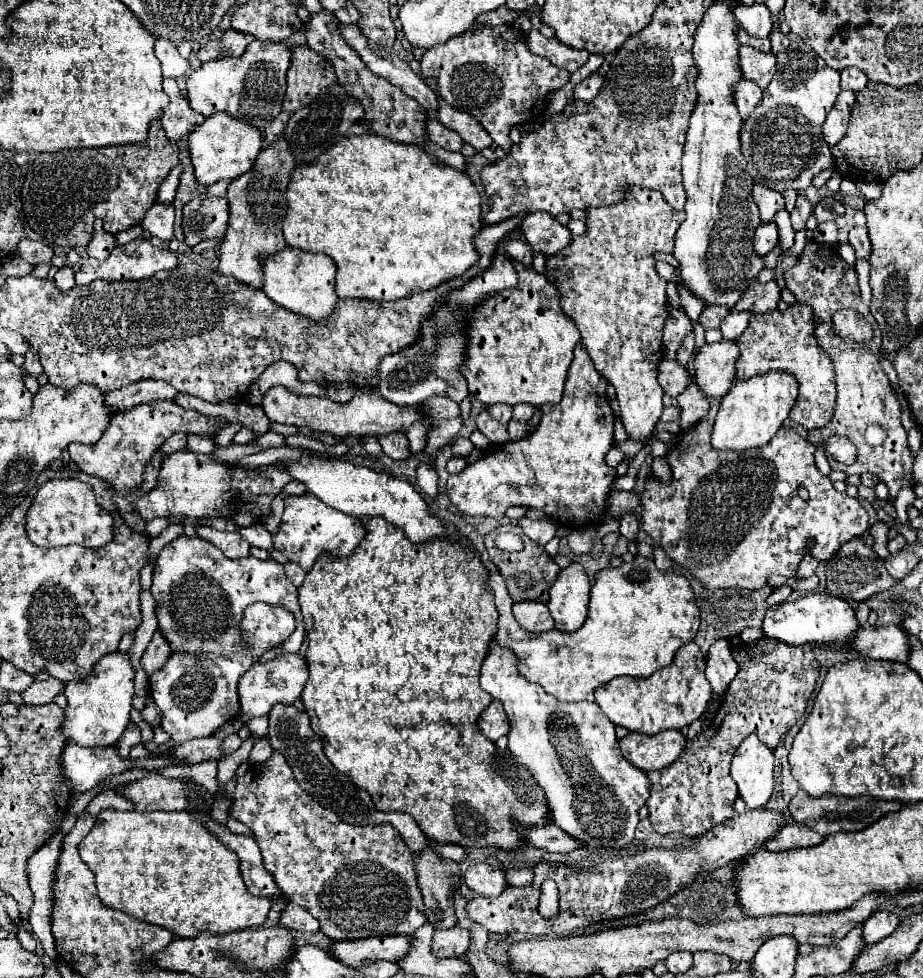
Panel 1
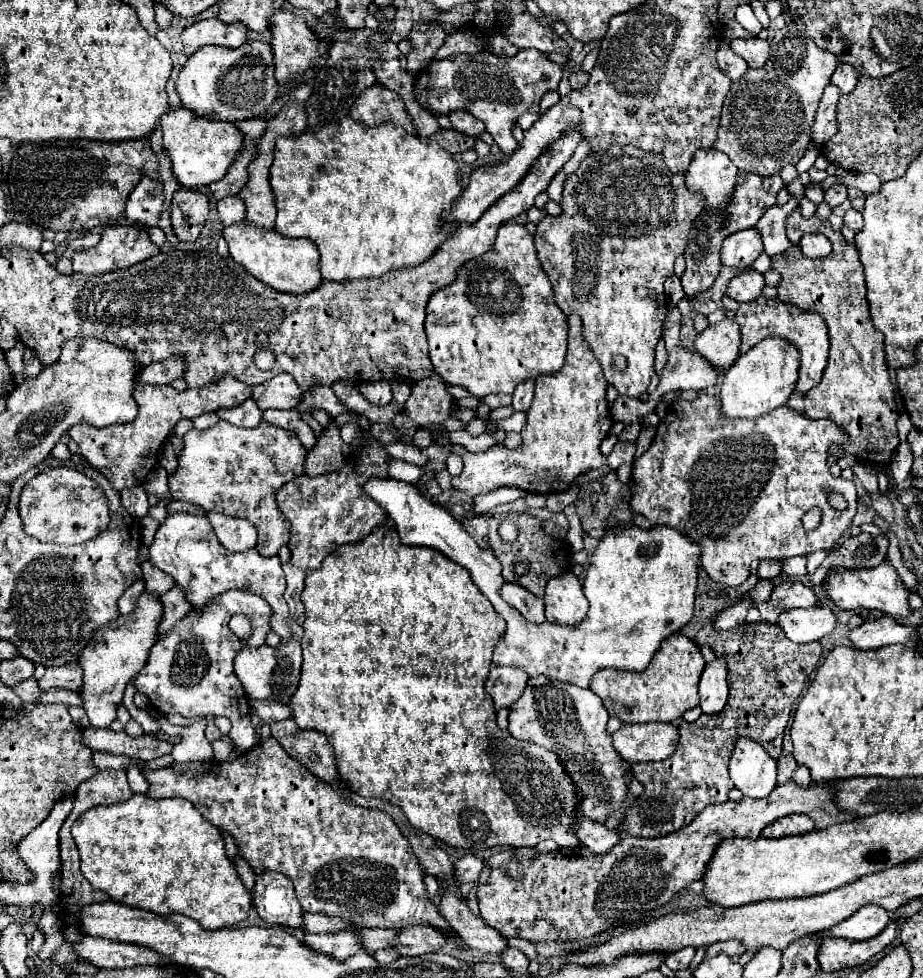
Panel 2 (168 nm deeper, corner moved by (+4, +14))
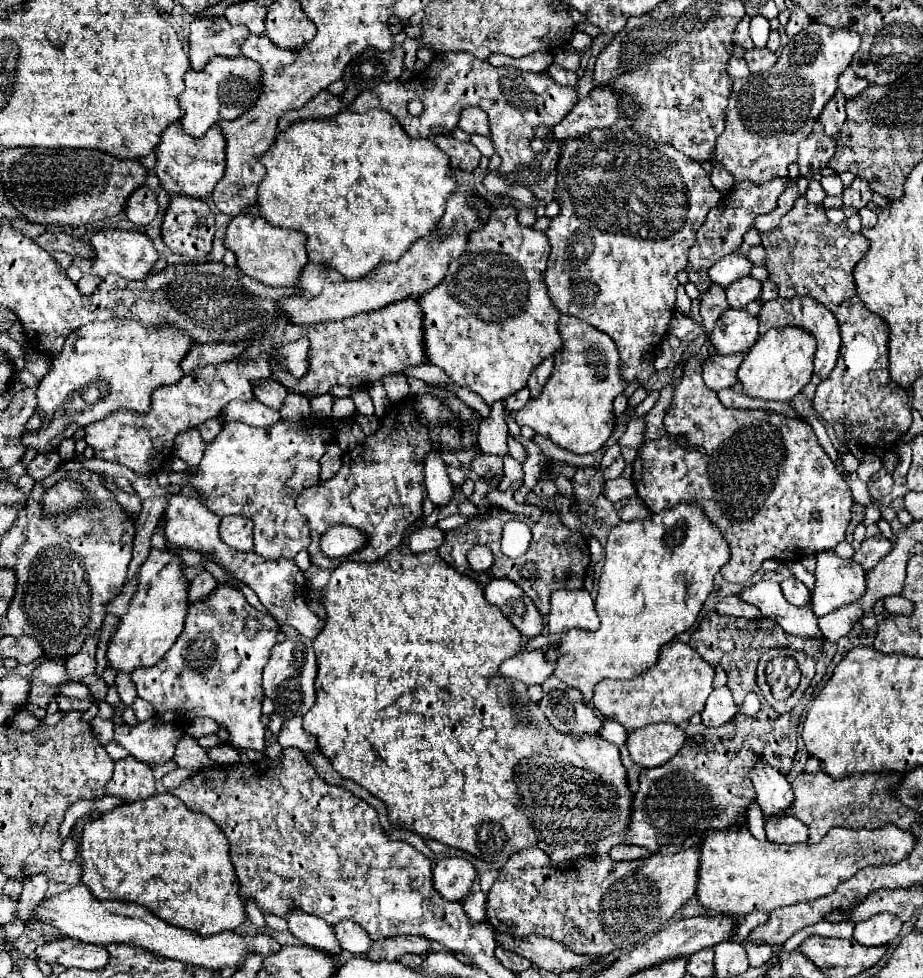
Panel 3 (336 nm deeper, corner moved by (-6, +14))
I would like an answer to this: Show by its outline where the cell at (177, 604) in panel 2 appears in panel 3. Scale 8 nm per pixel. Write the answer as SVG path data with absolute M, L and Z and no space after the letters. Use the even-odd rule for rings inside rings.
M209 571L199 573L189 585L189 601L197 601L197 599L205 597L207 593L211 593L215 589L215 585L217 585L217 581Z

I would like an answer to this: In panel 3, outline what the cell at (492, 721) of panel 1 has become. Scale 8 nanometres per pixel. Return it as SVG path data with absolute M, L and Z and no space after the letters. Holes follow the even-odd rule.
M523 649L501 665L501 673L509 675L517 681L523 681L527 687L543 683L555 671L555 665L545 661L545 657L543 657L545 651L547 649L533 649L533 651Z

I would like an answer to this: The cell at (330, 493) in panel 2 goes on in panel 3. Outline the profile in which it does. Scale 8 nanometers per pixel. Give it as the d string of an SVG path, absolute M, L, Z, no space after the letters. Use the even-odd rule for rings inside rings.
M425 393L425 395L411 395L395 405L391 405L385 413L385 417L381 419L381 427L373 433L367 435L363 443L359 443L353 451L343 455L343 461L339 471L325 481L323 485L313 485L309 489L305 489L299 497L297 497L297 509L301 515L307 517L309 527L311 527L311 545L309 545L309 555L311 561L319 567L325 569L337 569L339 567L339 559L329 559L323 555L323 551L319 549L319 539L321 535L333 527L333 525L347 525L353 523L353 527L359 527L367 533L367 543L361 551L347 555L347 561L379 561L379 557L385 557L389 553L389 549L397 547L401 543L401 535L403 531L413 525L415 521L421 519L423 515L423 499L427 497L427 489L425 489L425 475L423 475L423 467L425 467L425 457L429 451L437 449L437 451L451 451L457 455L457 459L461 461L461 465L469 467L473 463L473 459L481 453L479 443L477 443L477 429L479 429L481 417L477 415L471 421L471 433L469 427L463 425L461 417L457 413L453 413L437 395Z

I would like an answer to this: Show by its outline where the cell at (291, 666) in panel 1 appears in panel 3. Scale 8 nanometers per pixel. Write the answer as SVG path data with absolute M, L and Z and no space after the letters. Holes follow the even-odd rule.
M307 637L287 639L277 643L271 651L269 663L263 669L263 691L275 705L275 713L283 719L303 717L315 703L315 677L317 677L317 657L313 641Z

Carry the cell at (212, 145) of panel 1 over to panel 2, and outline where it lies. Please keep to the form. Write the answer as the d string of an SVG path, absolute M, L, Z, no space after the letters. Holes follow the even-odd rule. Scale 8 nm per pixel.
M183 107L165 113L161 117L161 127L163 145L173 161L173 173L177 181L189 189L219 181L227 173L229 165L233 165L233 161L237 159L237 153L241 153L241 145L245 145L241 129L237 129L235 123L209 121L209 117L197 117Z

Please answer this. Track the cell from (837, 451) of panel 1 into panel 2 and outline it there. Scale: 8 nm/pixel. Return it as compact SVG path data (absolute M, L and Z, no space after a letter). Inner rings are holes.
M699 391L697 399L695 401L673 401L669 407L667 407L667 415L665 419L661 421L661 425L657 427L657 435L651 443L651 447L633 463L633 479L637 483L637 489L633 491L631 495L631 511L633 513L639 513L643 517L647 517L651 521L651 525L667 525L667 527L677 527L677 531L681 531L683 535L689 535L689 541L697 543L701 547L701 565L703 569L713 577L715 575L715 581L723 583L723 585L741 585L747 581L747 577L751 575L749 573L749 565L751 561L755 559L777 559L777 561L785 561L789 557L795 557L795 555L809 555L809 553L815 553L815 551L831 551L831 547L847 533L847 529L851 527L851 521L857 513L857 489L855 489L855 483L853 481L845 481L845 479L839 479L839 477L833 477L829 473L829 465L827 465L827 449L829 445L839 445L839 447L845 447L849 443L849 433L845 433L845 429L837 429L837 425L833 425L831 421L813 421L789 407L781 407L781 409L773 409L773 413L767 413L759 419L753 419L753 421L747 421L747 419L723 419L719 415L721 411L721 401L717 395L707 395L703 391ZM831 493L839 493L845 497L847 501L847 509L835 509L831 507L827 495ZM813 507L819 507L823 511L821 515L821 525L813 531L805 531L803 525L801 525L801 517L813 509Z

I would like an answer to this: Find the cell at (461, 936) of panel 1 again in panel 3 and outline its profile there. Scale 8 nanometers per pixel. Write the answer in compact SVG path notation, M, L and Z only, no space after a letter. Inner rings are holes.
M391 937L383 941L375 941L371 949L367 951L367 959L371 961L397 961L405 953L417 953L423 955L431 947L431 941L423 937Z

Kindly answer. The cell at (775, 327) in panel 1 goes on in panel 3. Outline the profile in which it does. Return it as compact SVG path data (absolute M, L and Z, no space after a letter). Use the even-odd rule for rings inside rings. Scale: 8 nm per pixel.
M777 297L773 301L765 301L761 303L763 309L759 313L759 333L763 335L767 329L783 329L783 327L801 327L805 331L809 331L815 339L817 339L817 353L815 353L815 373L823 379L827 377L839 357L839 347L841 347L841 335L839 335L839 325L833 317L833 313L829 309L825 309L821 303L817 303L811 297L791 297L791 299L783 299Z

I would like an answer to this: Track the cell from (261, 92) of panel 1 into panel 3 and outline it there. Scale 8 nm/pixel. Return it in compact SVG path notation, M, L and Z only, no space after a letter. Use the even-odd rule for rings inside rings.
M211 57L211 61L203 67L203 71L189 69L185 73L185 89L179 95L179 107L185 111L181 119L183 133L191 137L201 137L211 125L217 121L231 121L243 115L249 107L255 105L261 93L261 69L255 61L247 57L227 59L227 57Z

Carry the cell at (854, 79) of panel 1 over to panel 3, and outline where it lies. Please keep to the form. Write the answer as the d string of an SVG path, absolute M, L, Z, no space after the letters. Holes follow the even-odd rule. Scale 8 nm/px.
M849 67L845 73L841 73L839 77L839 91L847 97L847 99L853 99L857 97L861 91L865 91L869 87L869 83L865 79L859 79L853 69Z

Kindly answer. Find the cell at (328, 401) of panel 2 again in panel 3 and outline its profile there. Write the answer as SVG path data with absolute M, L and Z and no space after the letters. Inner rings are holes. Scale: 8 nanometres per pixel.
M289 393L285 397L285 403L279 415L281 419L289 419L289 421L299 421L299 419L309 417L309 399L299 393Z

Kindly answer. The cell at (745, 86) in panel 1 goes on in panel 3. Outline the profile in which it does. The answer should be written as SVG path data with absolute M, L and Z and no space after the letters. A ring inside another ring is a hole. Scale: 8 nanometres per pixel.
M731 57L729 59L729 65L727 65L727 73L731 79L741 79L741 77L749 77L749 69L745 65L743 59L735 59Z

